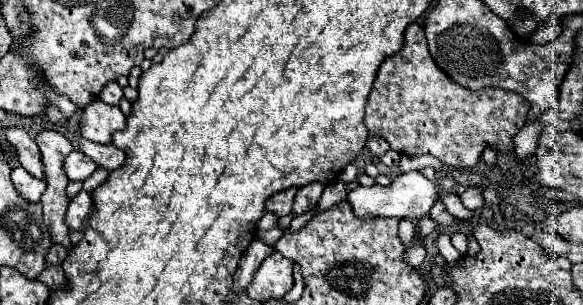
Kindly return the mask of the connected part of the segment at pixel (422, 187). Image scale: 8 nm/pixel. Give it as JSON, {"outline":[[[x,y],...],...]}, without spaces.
{"outline":[[[409,171],[399,175],[389,187],[381,187],[381,185],[373,185],[373,187],[357,187],[353,191],[349,191],[347,201],[353,205],[355,215],[365,215],[365,217],[397,217],[397,219],[421,219],[427,217],[433,203],[439,199],[439,195],[447,195],[447,193],[455,193],[459,187],[459,183],[453,177],[443,177],[441,185],[439,181],[431,181],[425,175],[417,173],[417,171]]]}

